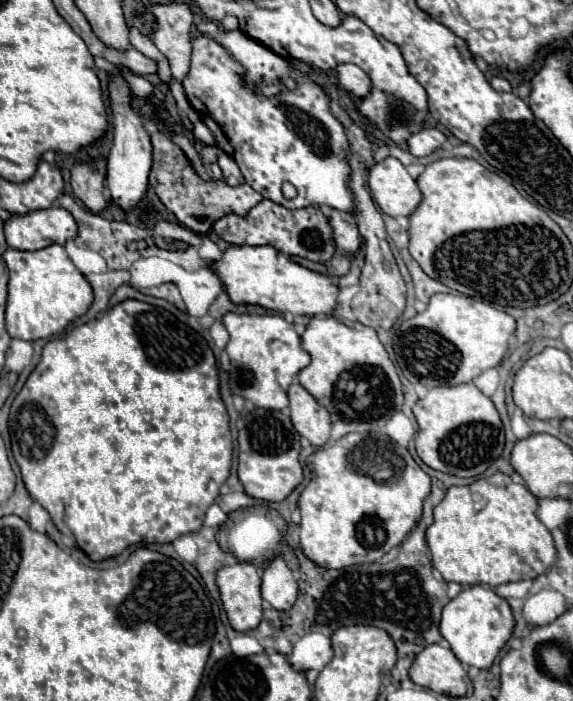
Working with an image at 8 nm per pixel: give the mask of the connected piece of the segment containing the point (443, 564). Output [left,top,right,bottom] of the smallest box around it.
[427,474,557,586]

